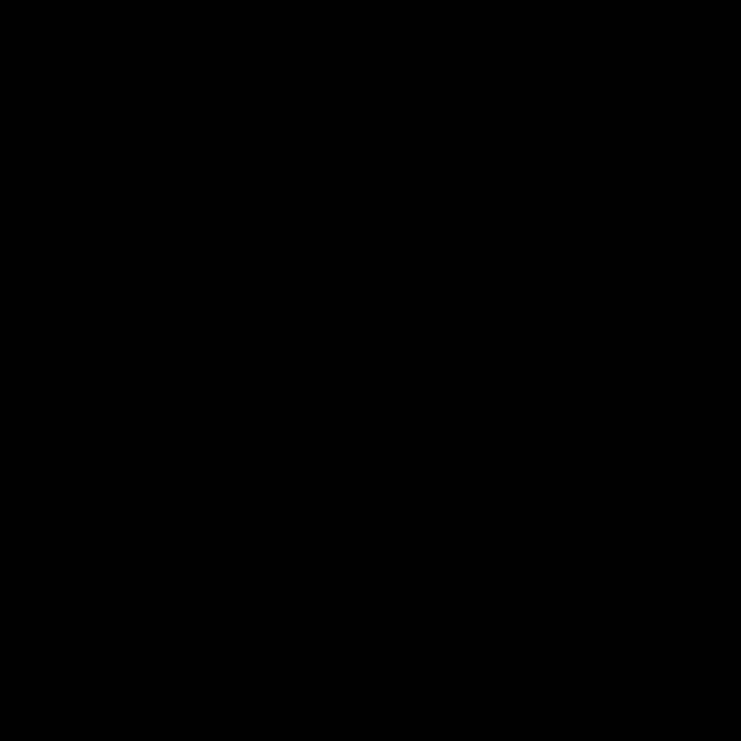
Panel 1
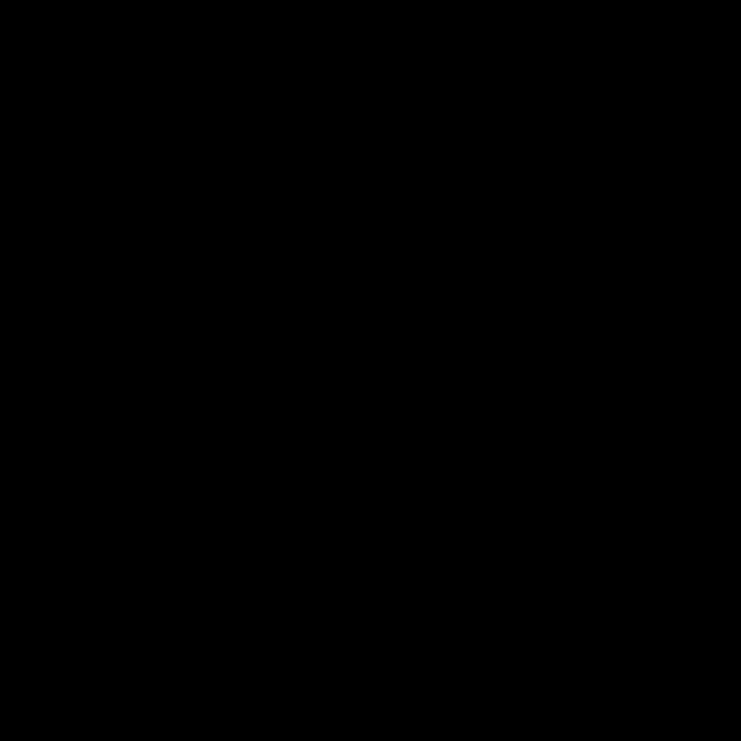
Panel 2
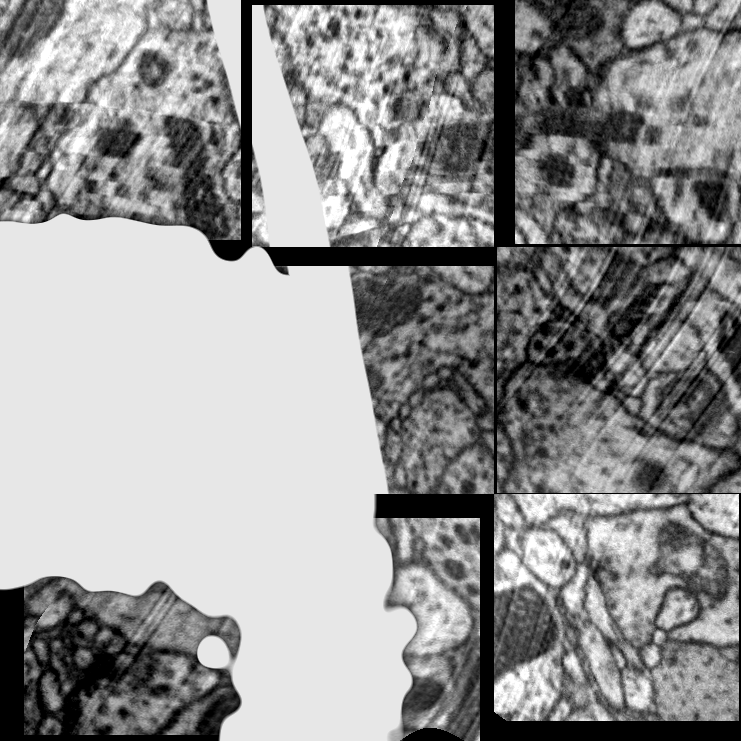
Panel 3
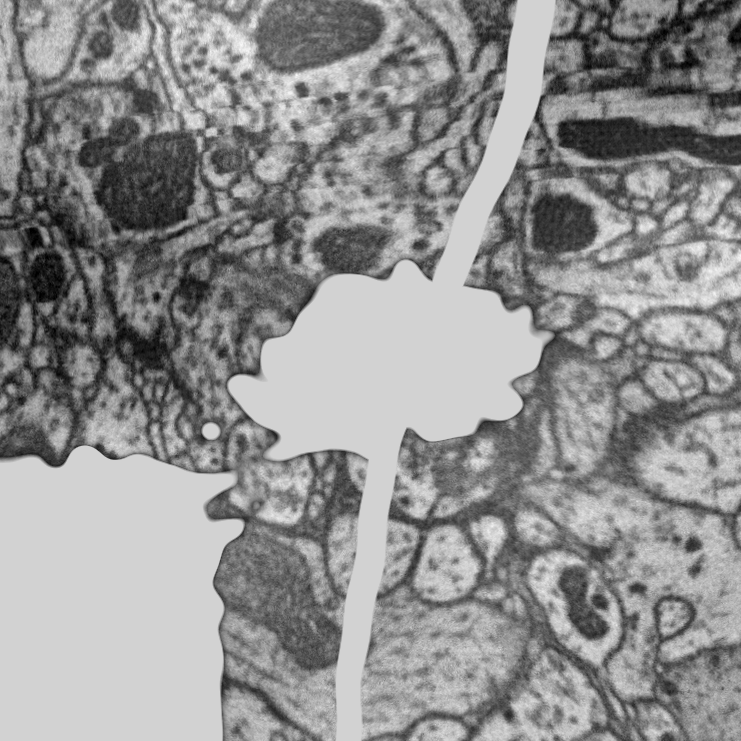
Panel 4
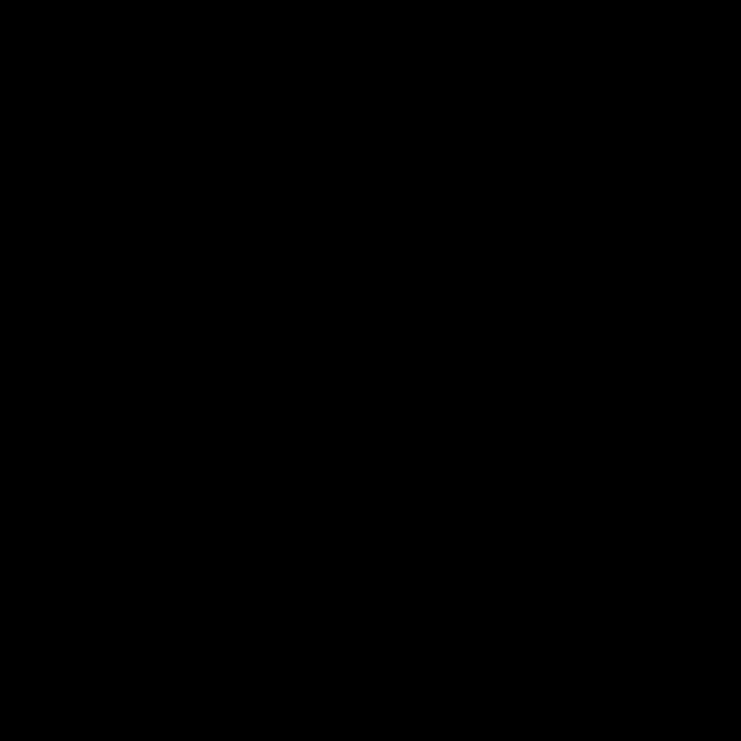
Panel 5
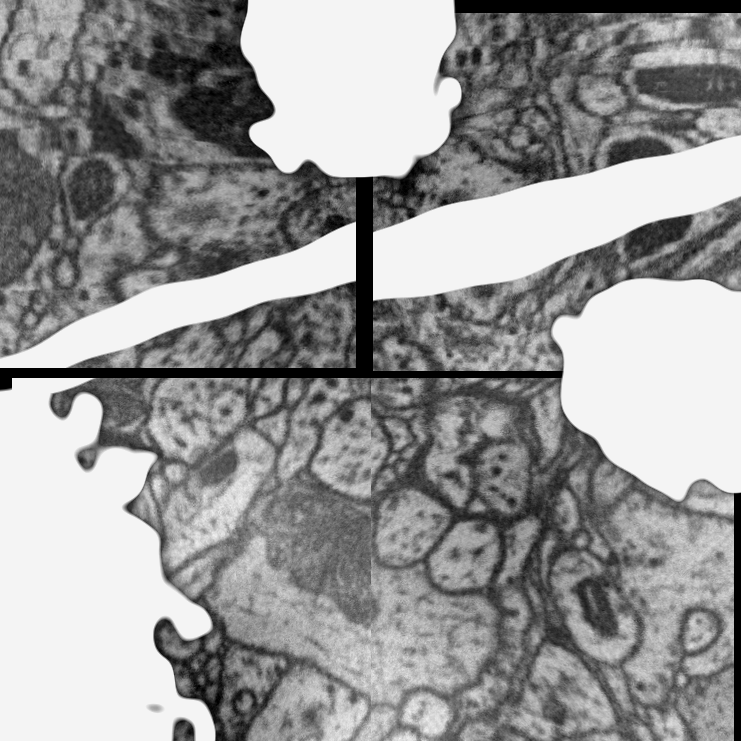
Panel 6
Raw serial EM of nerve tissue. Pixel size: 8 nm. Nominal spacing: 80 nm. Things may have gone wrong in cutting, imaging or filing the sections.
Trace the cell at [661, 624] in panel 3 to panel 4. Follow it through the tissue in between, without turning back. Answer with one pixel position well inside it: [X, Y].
[673, 617]

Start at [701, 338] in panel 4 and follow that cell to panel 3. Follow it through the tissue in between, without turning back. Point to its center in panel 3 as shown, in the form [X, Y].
[670, 347]

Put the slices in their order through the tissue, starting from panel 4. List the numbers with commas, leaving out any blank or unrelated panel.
4, 6, 3

